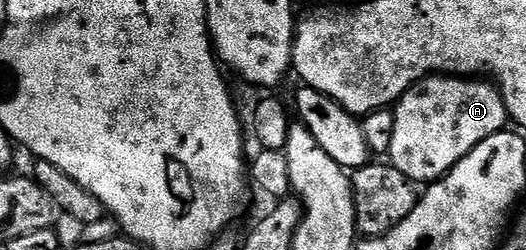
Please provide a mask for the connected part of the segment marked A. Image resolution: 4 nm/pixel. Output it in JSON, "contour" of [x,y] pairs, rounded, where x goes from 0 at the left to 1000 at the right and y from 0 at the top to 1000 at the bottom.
{"contour":[[[814,300],[781,344],[749,424],[747,572],[740,616],[741,656],[762,684],[783,732],[825,732],[854,688],[907,572],[966,512],[968,472],[956,384],[926,316],[882,316],[873,300]]]}

